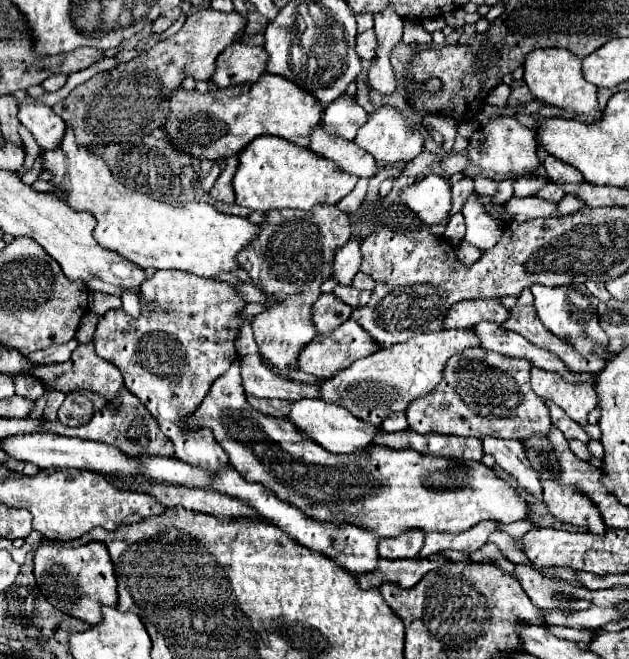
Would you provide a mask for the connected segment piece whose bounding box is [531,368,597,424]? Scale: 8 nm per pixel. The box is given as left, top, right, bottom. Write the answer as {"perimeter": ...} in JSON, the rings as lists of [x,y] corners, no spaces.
{"perimeter":[[[531,368],[531,388],[543,400],[551,400],[557,406],[561,406],[567,412],[567,416],[573,418],[577,424],[585,424],[587,414],[597,406],[591,382],[573,384],[557,372]]]}

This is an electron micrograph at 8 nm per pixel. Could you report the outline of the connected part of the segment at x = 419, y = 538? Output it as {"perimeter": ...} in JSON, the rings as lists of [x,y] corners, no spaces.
{"perimeter":[[[407,530],[407,534],[399,534],[399,538],[383,538],[379,542],[381,558],[415,558],[423,548],[425,534],[423,530]]]}

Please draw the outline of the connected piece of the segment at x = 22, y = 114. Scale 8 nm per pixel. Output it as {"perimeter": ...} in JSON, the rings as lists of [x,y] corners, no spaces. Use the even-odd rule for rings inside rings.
{"perimeter":[[[33,102],[33,104],[19,104],[19,122],[35,136],[39,148],[53,150],[59,146],[65,130],[63,118],[59,118],[51,106]]]}

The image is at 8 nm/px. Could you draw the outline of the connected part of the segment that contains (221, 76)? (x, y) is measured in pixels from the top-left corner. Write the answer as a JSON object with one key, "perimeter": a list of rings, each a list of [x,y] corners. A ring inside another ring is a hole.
{"perimeter":[[[233,42],[217,56],[215,72],[209,78],[217,88],[227,88],[235,84],[251,84],[263,72],[267,64],[267,52],[263,46],[249,46],[243,42]]]}

